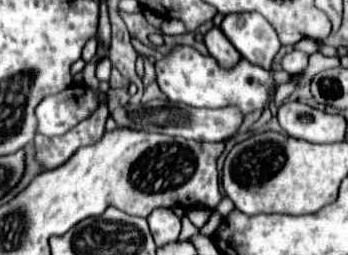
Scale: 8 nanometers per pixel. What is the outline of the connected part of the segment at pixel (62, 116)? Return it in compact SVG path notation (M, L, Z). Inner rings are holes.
M86 84L70 86L58 94L46 96L36 106L38 132L44 136L62 136L90 116L96 106L98 98Z

